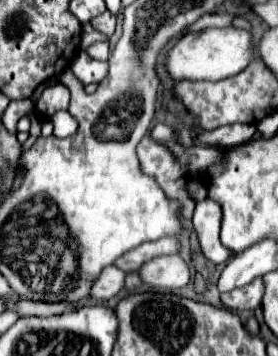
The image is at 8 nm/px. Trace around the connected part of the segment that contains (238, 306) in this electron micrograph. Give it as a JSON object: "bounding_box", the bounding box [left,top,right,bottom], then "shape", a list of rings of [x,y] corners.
{"bounding_box":[220,279,262,311],"shape":[[[254,279],[246,287],[222,293],[220,299],[232,311],[256,311],[260,307],[260,299],[262,299],[262,279]]]}

